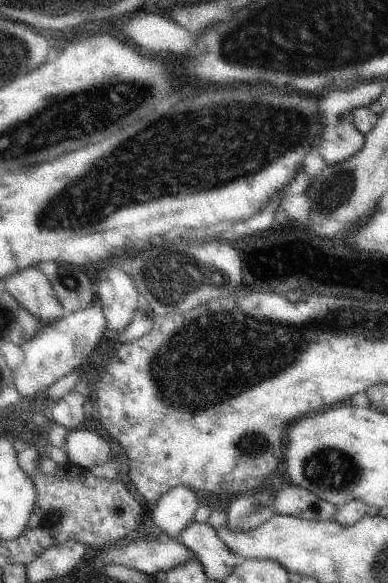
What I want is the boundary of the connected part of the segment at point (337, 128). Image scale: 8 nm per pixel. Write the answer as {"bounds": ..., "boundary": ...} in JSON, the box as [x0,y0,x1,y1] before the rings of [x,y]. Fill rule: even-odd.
{"bounds":[318,118,365,165],"boundary":[[[338,118],[332,131],[324,131],[318,151],[328,165],[336,165],[350,159],[364,144],[365,135],[362,135],[354,124]]]}

